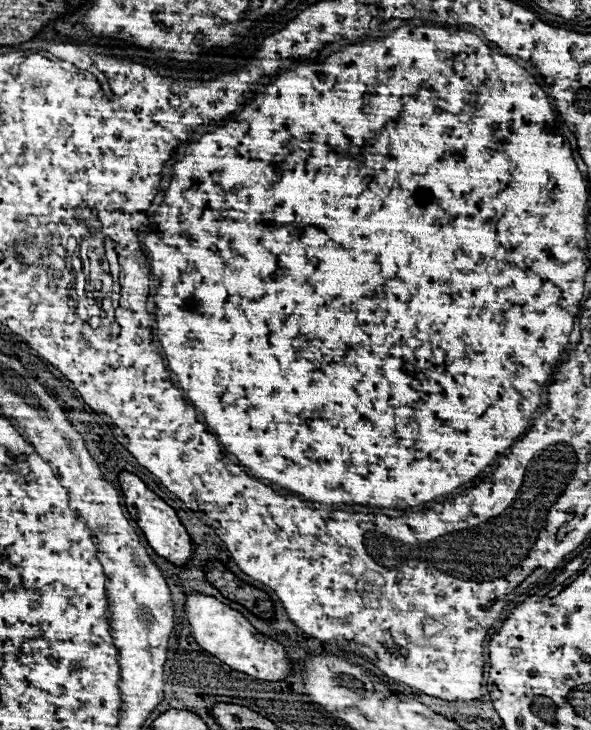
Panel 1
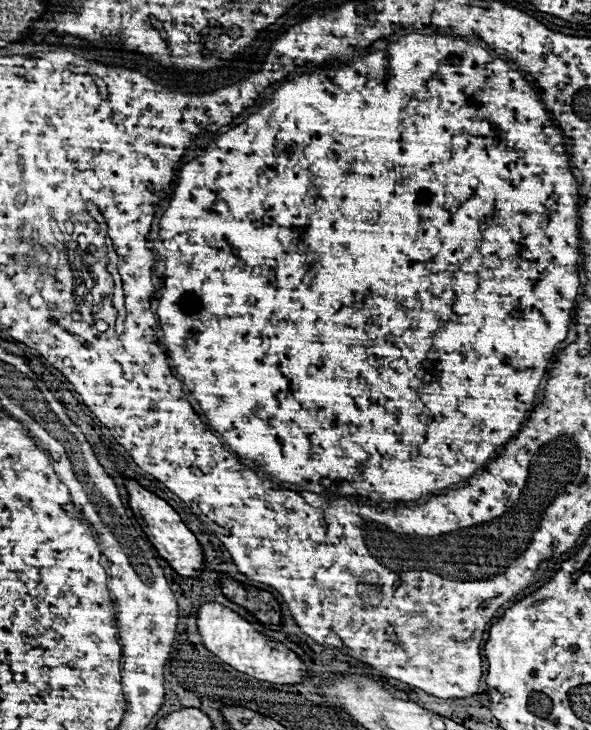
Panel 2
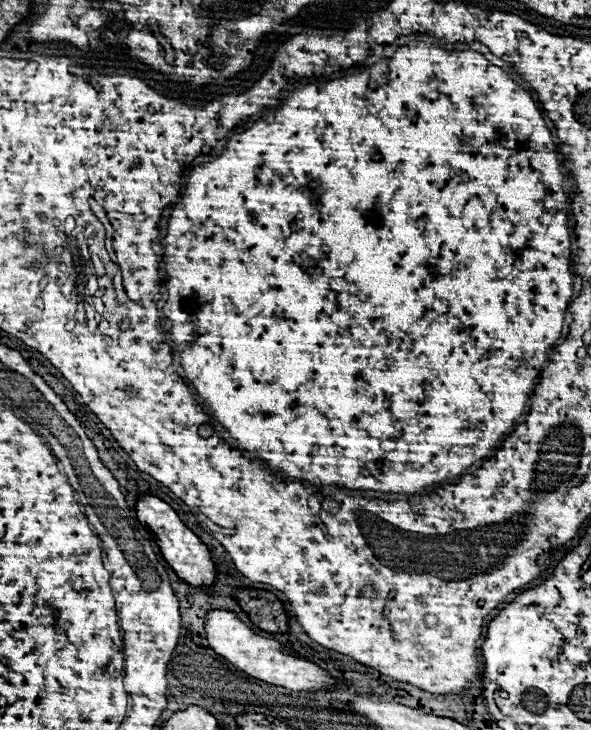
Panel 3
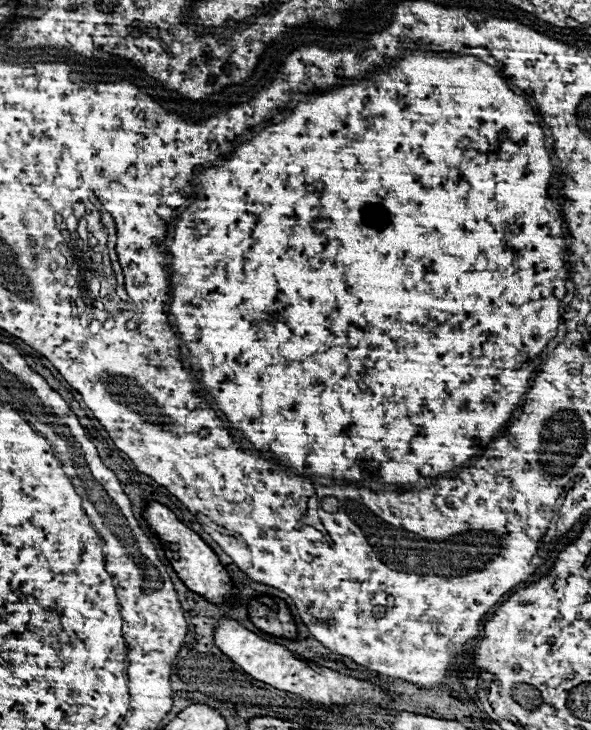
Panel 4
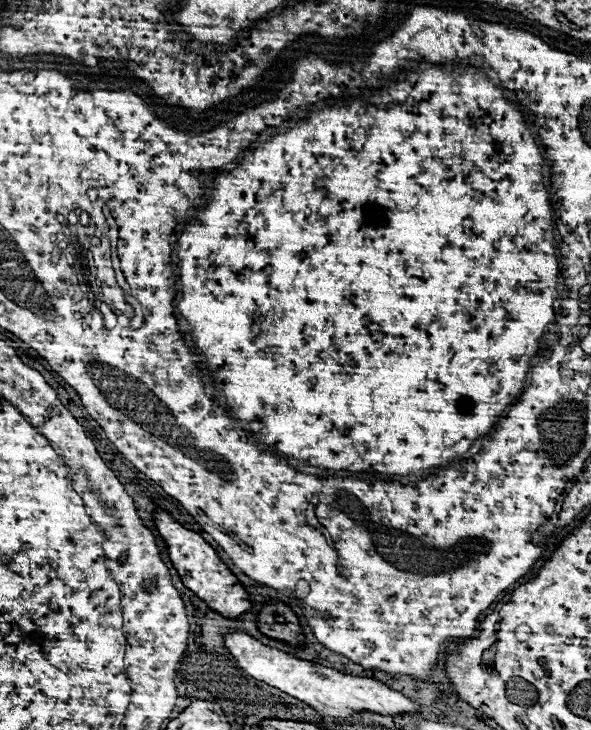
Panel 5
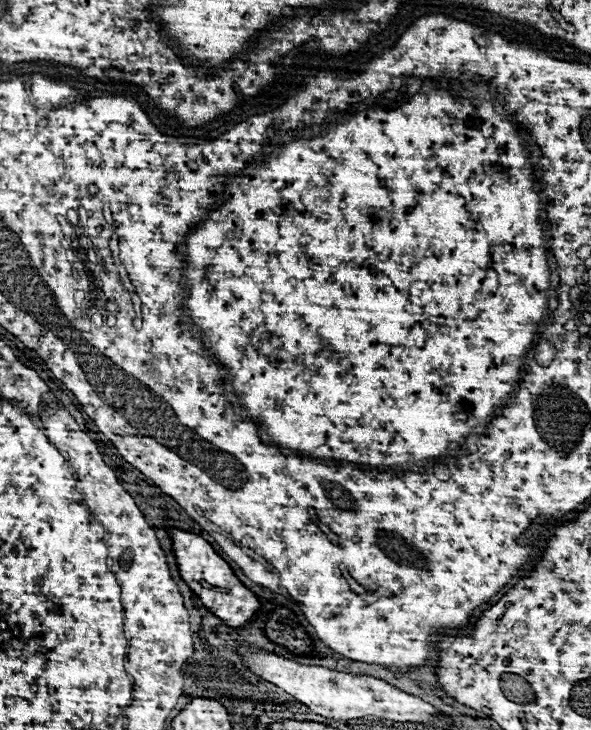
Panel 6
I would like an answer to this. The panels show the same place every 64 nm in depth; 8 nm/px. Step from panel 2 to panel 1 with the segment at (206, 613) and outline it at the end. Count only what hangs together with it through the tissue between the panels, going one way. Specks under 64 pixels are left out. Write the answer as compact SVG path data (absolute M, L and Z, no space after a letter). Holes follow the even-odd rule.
M188 592L184 610L192 630L192 638L206 652L214 654L230 668L250 674L258 680L284 680L290 674L290 658L286 656L286 650L276 640L260 634L238 610L232 610L230 606L202 592Z

